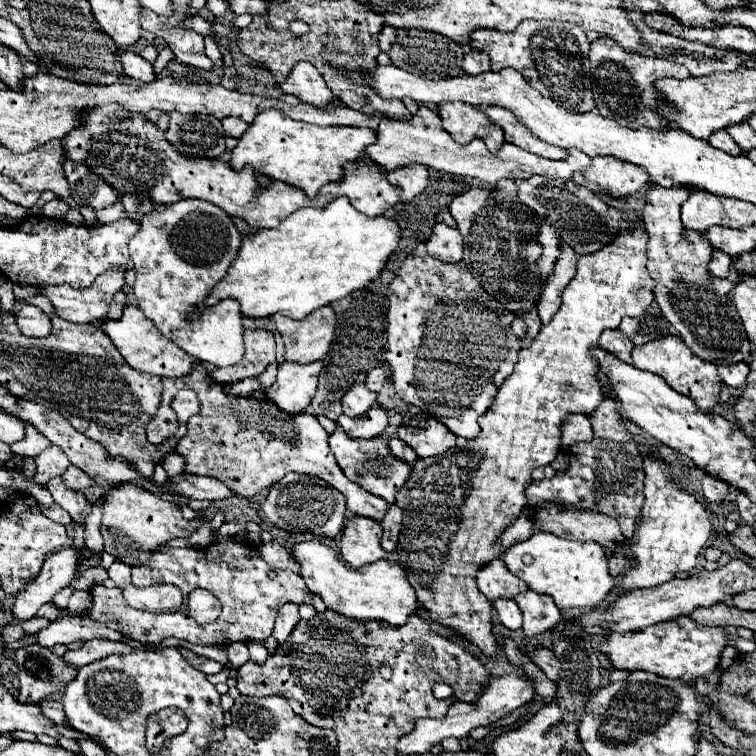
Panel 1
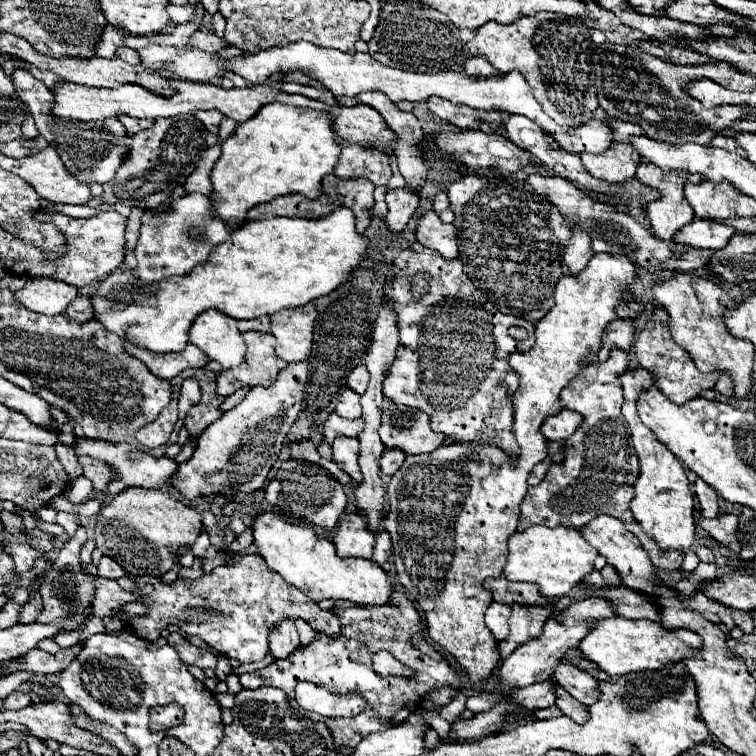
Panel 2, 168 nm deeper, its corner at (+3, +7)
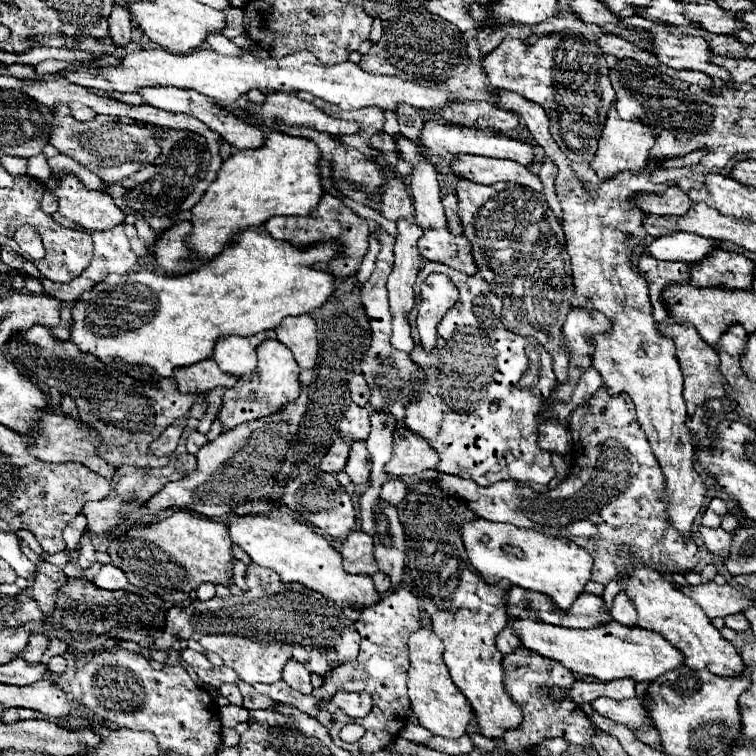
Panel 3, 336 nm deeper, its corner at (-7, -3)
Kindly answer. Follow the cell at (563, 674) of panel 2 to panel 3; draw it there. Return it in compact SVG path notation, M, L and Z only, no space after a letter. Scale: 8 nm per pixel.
M602 696L596 702L592 702L592 706L604 718L610 718L616 724L622 724L628 730L632 730L640 742L648 744L654 750L660 750L660 734L656 732L652 718L648 716L644 704L638 698L616 702Z

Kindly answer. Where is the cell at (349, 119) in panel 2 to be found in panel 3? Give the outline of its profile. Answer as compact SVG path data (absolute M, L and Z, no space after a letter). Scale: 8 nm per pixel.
M286 92L268 94L266 102L262 106L254 106L250 116L258 122L268 124L268 126L274 126L276 118L280 118L288 126L292 126L292 124L308 126L308 128L316 128L318 132L328 132L328 134L354 134L354 132L358 132L358 124L330 118L322 110L318 110L316 106L302 102L294 94L286 94Z

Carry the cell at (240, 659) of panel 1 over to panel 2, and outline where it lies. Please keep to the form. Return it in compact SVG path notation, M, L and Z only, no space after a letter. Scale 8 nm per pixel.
M218 654L218 666L216 666L216 678L226 680L226 676L232 672L230 668L230 658L224 654Z

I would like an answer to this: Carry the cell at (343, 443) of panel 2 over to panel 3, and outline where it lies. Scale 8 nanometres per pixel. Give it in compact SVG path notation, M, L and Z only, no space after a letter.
M354 442L350 446L350 456L346 462L344 472L350 476L354 484L366 484L370 478L370 452L366 450L364 442Z

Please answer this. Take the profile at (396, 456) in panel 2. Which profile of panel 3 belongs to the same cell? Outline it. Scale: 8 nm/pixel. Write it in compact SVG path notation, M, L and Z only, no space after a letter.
M388 480L380 492L380 498L392 506L398 506L404 500L404 496L406 496L406 484L402 480Z

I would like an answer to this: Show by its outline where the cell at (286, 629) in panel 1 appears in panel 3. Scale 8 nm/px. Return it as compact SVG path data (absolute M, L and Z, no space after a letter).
M290 660L290 664L284 666L284 674L282 674L282 678L284 678L284 682L286 682L290 688L298 690L300 694L312 694L310 674L306 672L306 668L302 668L302 664Z

